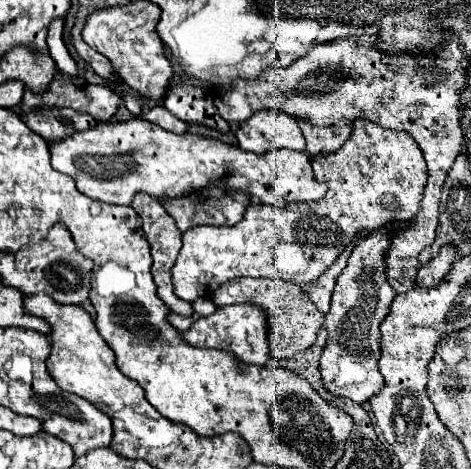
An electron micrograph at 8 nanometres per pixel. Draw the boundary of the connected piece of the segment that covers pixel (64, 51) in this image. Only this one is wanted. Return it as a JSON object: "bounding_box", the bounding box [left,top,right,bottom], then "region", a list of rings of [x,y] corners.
{"bounding_box":[47,19,79,77],"region":[[[55,19],[49,27],[49,35],[47,35],[47,45],[49,45],[49,55],[53,57],[57,69],[69,77],[77,77],[79,75],[79,67],[75,63],[75,59],[71,57],[65,41],[63,41],[63,21]]]}

